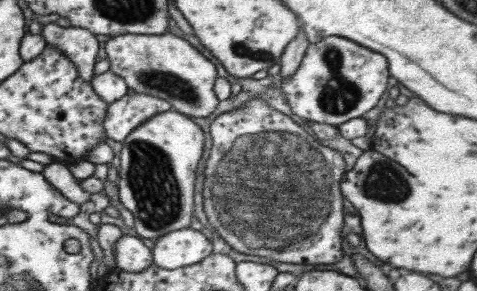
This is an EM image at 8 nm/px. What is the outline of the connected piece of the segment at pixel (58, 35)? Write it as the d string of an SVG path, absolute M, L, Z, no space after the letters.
M53 22L43 25L40 35L46 45L55 45L75 63L81 79L92 82L93 68L99 54L99 42L95 35L83 28L62 28Z

